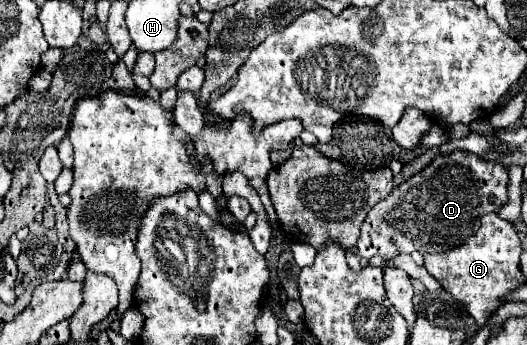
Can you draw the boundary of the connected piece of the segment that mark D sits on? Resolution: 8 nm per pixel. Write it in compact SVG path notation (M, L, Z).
M454 150L436 156L426 170L396 186L368 212L356 242L358 256L370 260L372 256L394 258L414 250L420 254L448 252L480 228L482 214L498 212L508 202L506 182L508 170L502 164L480 160L472 152Z

